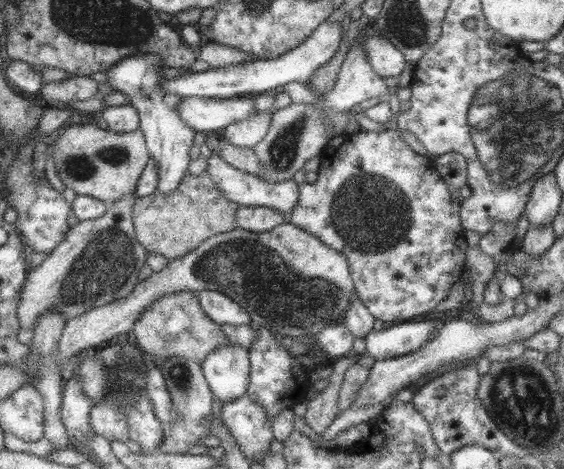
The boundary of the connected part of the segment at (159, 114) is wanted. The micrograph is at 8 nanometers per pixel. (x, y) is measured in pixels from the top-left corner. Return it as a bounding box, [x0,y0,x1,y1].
[105,54,196,194]

